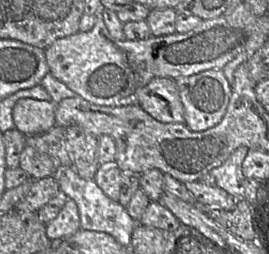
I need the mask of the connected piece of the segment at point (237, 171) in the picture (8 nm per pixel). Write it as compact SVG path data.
M241 146L219 167L210 171L215 178L215 185L222 188L238 201L244 197L244 180L242 163L249 152L249 148Z

